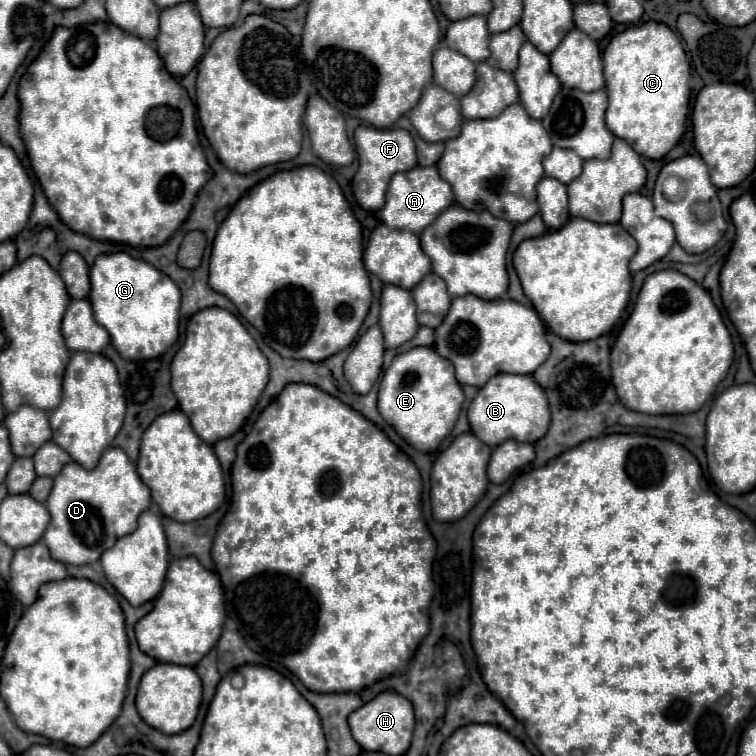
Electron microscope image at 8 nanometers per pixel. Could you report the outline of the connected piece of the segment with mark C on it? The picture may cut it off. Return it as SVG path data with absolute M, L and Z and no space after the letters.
M648 21L644 25L634 25L622 33L618 33L604 51L604 77L606 77L606 93L608 93L608 109L606 109L606 125L608 129L624 139L626 143L636 143L632 149L646 159L662 159L684 135L686 119L690 111L690 65L684 53L684 47L678 35L664 23Z

